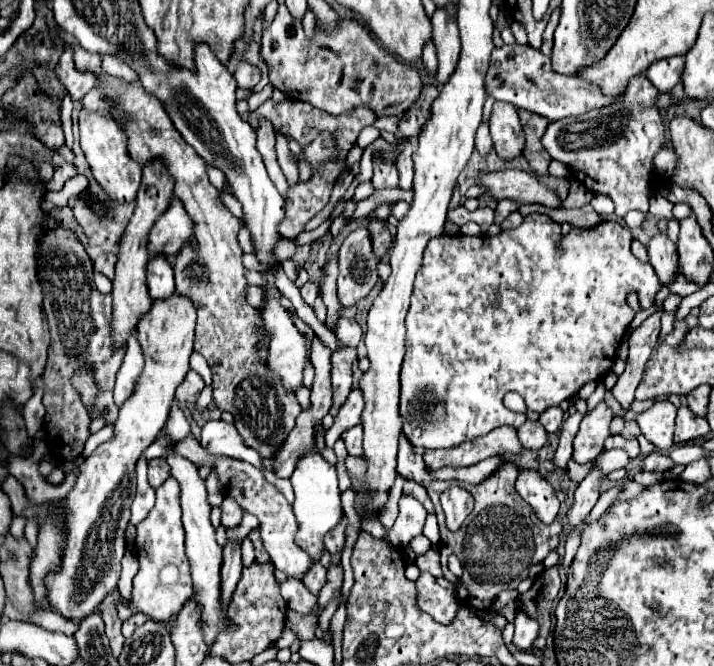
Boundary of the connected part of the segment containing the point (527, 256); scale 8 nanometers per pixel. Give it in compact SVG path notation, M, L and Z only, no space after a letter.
M533 213L527 215L525 221L511 231L501 231L495 237L467 237L467 235L439 235L437 239L431 239L425 247L423 265L417 271L413 295L411 295L411 307L407 311L405 327L407 327L407 339L405 339L405 359L401 367L401 417L403 417L403 433L415 447L425 449L439 449L439 447L455 447L463 441L487 435L489 431L509 425L509 427L521 427L527 421L525 413L513 413L503 407L503 395L507 391L517 391L523 399L529 411L545 411L551 405L559 405L563 399L571 399L579 393L579 389L587 381L599 381L603 379L617 357L619 343L629 327L629 323L635 317L635 311L627 303L627 295L635 291L639 295L639 303L643 309L649 309L653 305L653 295L659 291L661 283L653 271L651 265L645 265L637 261L637 257L631 253L631 241L633 235L627 227L619 225L617 221L601 221L595 227L579 229L573 227L565 235L565 253L557 251L557 243L561 239L561 223L553 221L549 215Z

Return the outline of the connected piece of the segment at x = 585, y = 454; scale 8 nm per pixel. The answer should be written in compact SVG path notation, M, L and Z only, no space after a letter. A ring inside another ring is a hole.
M601 401L591 413L587 413L581 421L579 433L573 441L573 461L575 463L591 463L601 451L603 443L609 437L609 423L611 423L611 409Z

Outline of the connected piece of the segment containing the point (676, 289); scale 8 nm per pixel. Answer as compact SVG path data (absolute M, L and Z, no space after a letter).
M679 275L677 281L669 287L669 291L671 291L671 293L677 293L677 295L681 295L681 297L685 297L685 295L695 293L695 291L697 291L697 285L691 283L691 281L687 281L687 279L683 279L683 275Z

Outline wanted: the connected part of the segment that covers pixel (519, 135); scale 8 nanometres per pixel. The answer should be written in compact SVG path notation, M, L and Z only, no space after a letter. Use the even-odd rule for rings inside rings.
M493 103L493 113L489 119L493 145L497 149L497 155L503 159L513 159L521 155L525 145L525 135L519 123L517 107L513 103Z

